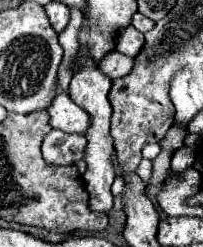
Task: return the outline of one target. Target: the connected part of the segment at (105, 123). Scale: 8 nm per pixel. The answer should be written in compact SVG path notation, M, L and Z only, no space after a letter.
M86 50L78 54L78 70L70 82L70 98L90 114L90 128L86 130L88 146L86 146L86 172L82 174L86 182L86 190L90 194L90 208L96 212L108 212L112 208L112 192L110 186L114 182L114 164L110 164L110 156L114 156L114 140L110 136L110 116L112 106L108 102L108 90L112 86L112 80L98 70L98 64L90 58Z

